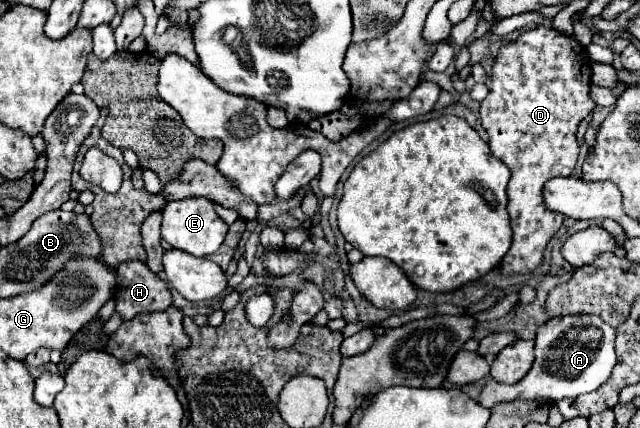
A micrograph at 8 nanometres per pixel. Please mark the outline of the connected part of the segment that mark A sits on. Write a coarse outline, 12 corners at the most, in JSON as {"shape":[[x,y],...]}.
{"shape":[[597,315],[539,325],[535,363],[479,403],[579,397],[609,379],[615,329]]}

